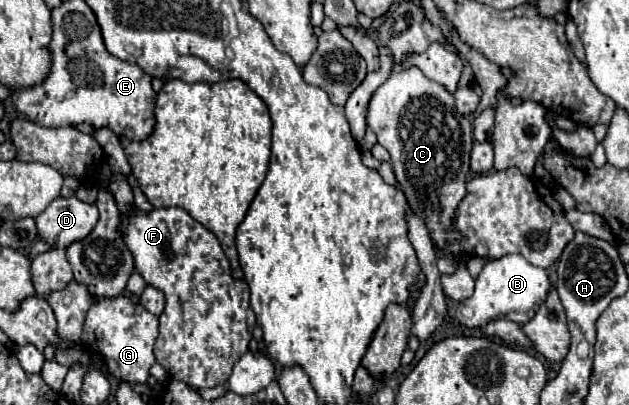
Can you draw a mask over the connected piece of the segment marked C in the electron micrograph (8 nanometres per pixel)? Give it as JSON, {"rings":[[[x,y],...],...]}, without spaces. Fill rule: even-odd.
{"rings":[[[417,66],[395,70],[387,82],[383,82],[373,100],[369,102],[367,126],[373,128],[381,146],[391,154],[391,166],[397,178],[397,186],[403,190],[411,210],[425,222],[429,236],[437,248],[447,248],[451,242],[461,240],[461,232],[455,228],[457,206],[467,196],[465,184],[469,180],[469,156],[473,148],[473,124],[469,118],[455,110],[453,94],[445,86],[429,80]],[[403,110],[405,110],[405,142],[403,142]]]}

